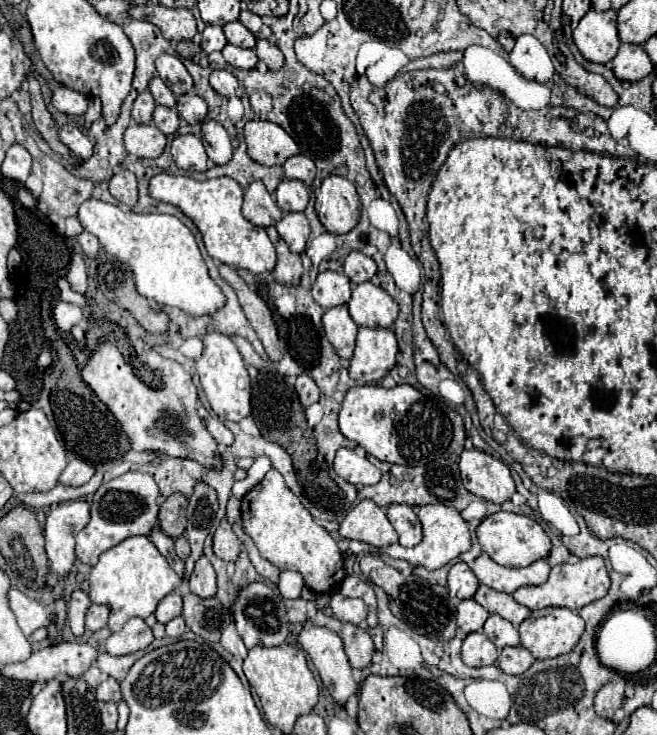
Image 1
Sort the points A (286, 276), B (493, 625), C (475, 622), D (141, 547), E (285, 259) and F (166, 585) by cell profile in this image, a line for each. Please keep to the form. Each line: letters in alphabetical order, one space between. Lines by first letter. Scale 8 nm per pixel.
A E
B
C
D F

